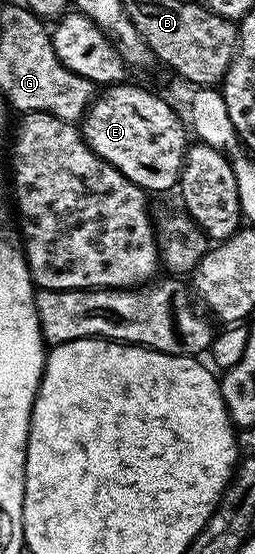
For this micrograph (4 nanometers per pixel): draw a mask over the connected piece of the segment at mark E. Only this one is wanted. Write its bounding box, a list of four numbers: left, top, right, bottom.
[81,81,189,193]

